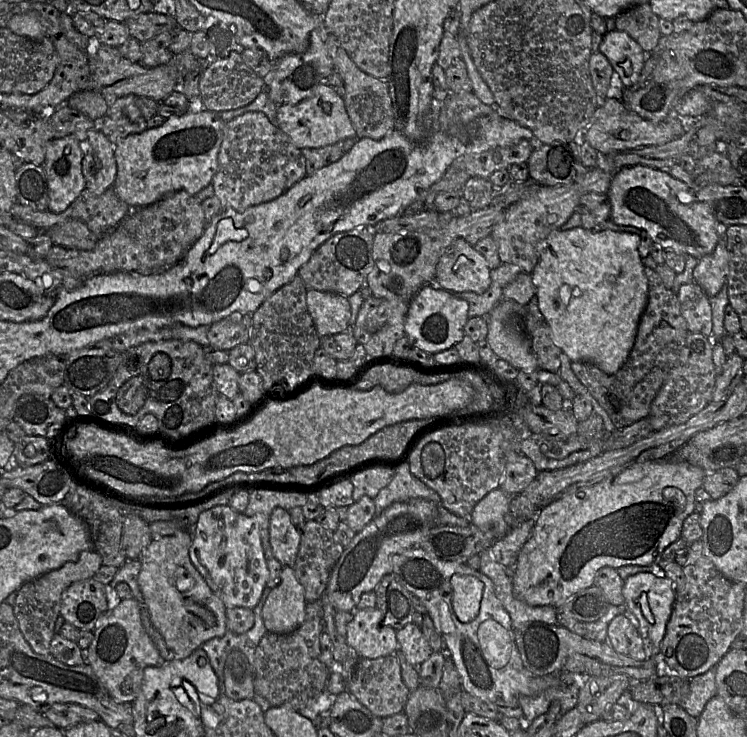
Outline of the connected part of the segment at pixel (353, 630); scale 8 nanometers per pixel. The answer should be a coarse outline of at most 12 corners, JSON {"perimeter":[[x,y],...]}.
{"perimeter":[[376,607],[356,609],[347,644],[361,659],[398,651]]}

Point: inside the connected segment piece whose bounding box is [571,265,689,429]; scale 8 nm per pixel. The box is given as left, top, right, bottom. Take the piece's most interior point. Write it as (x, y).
(627, 396)

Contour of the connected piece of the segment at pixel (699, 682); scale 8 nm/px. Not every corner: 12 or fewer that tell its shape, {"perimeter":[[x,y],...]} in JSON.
{"perimeter":[[715,667],[689,679],[679,705],[698,718],[716,695]]}

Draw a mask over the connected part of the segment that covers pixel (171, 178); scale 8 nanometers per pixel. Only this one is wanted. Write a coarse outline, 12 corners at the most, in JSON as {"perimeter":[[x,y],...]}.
{"perimeter":[[196,108],[114,145],[131,209],[218,168],[225,121]]}

